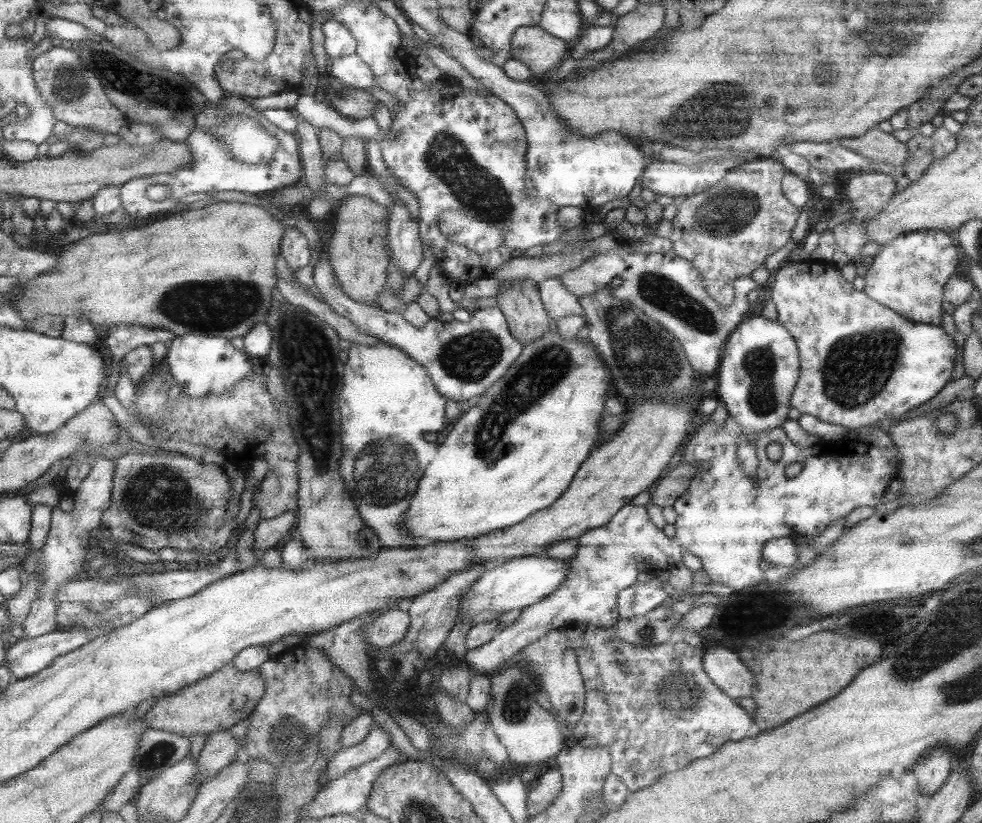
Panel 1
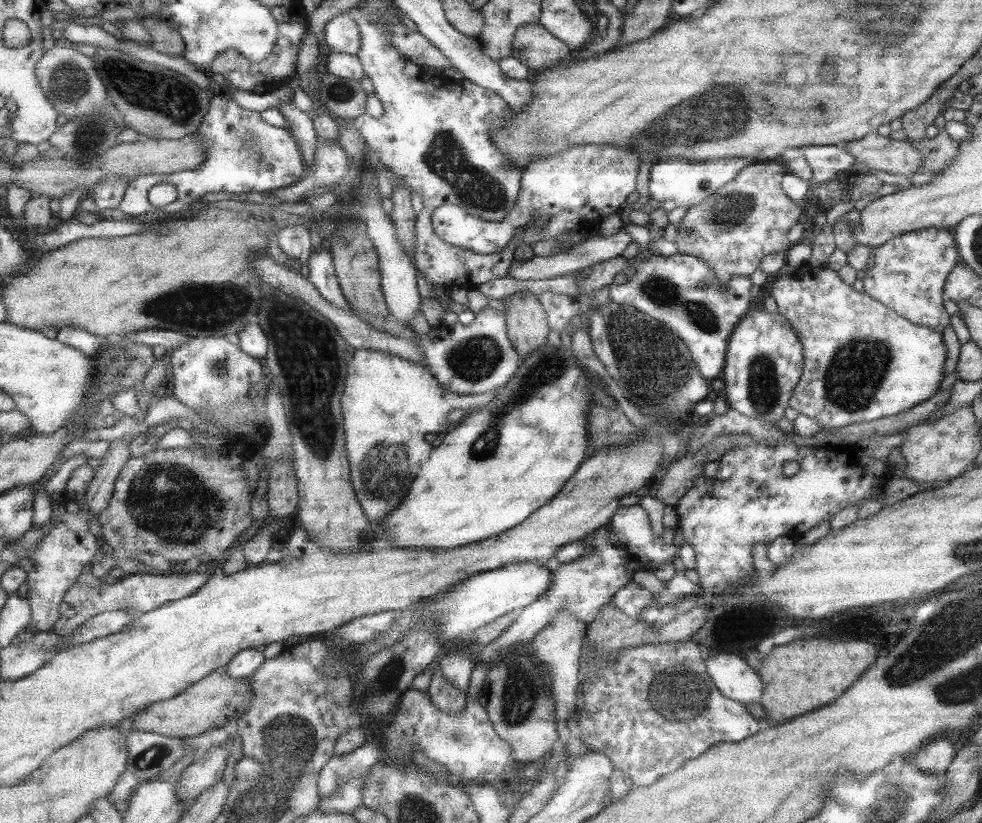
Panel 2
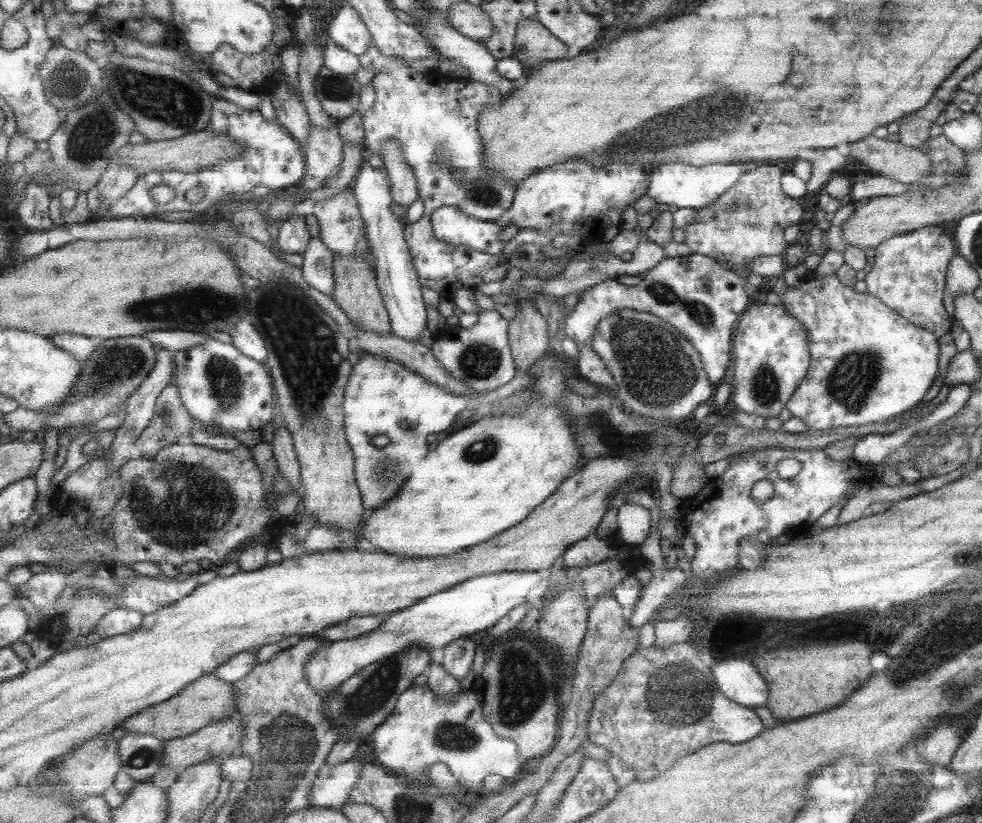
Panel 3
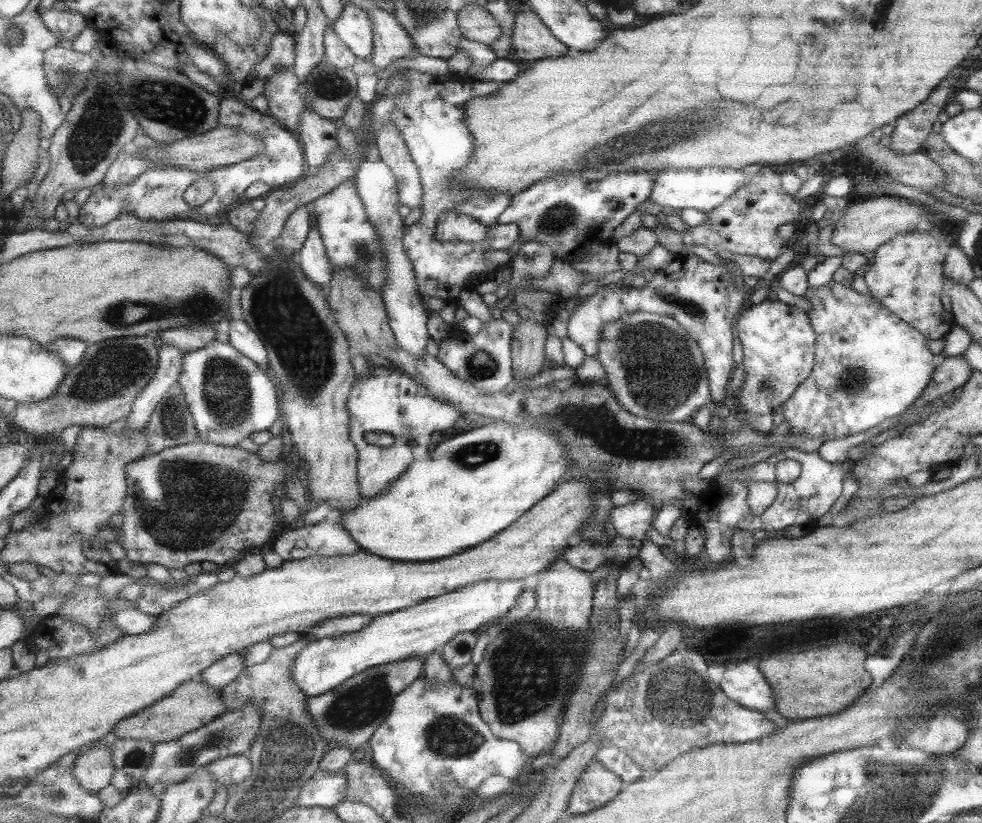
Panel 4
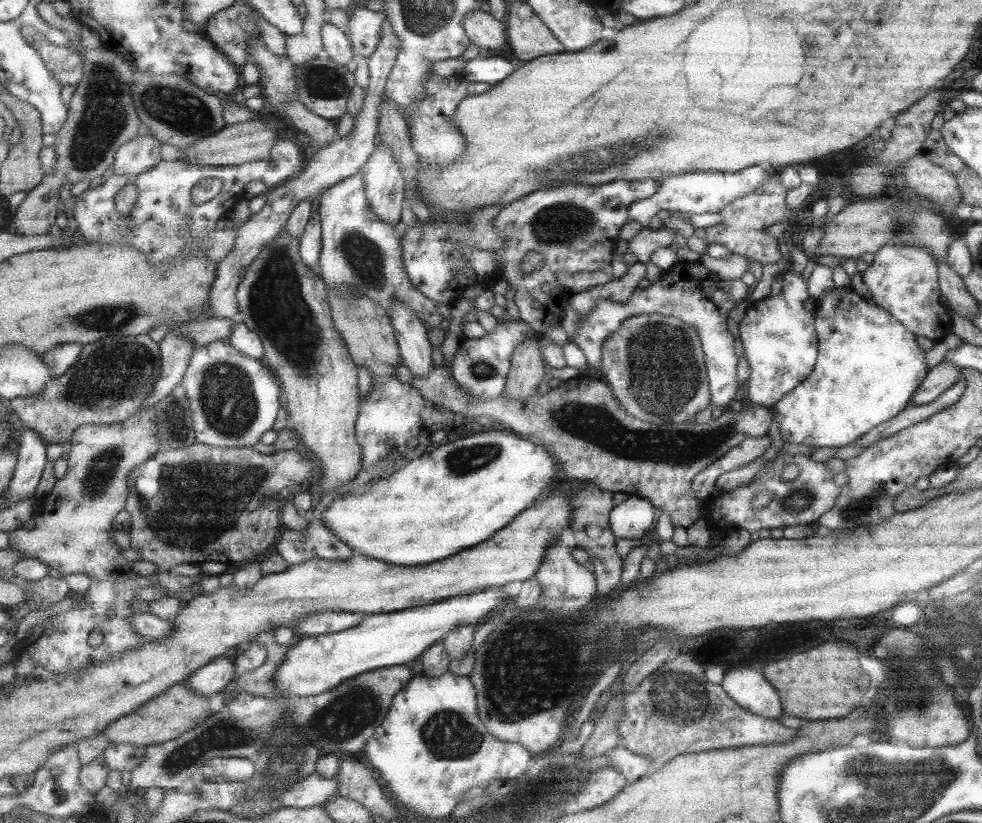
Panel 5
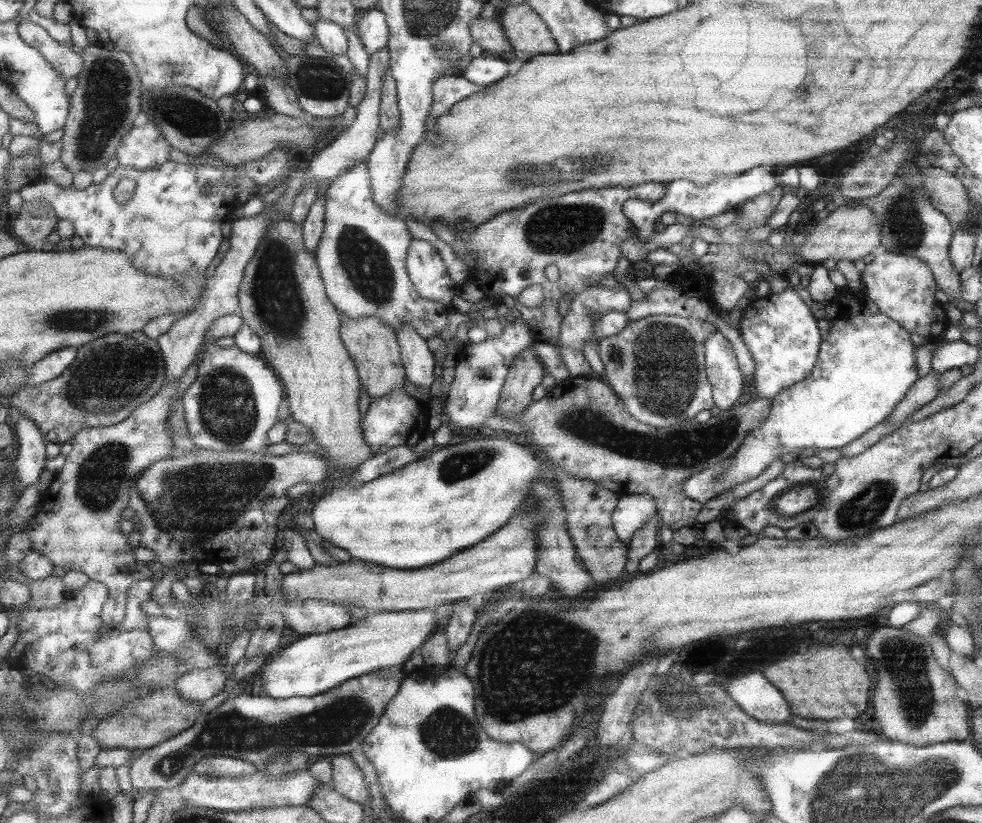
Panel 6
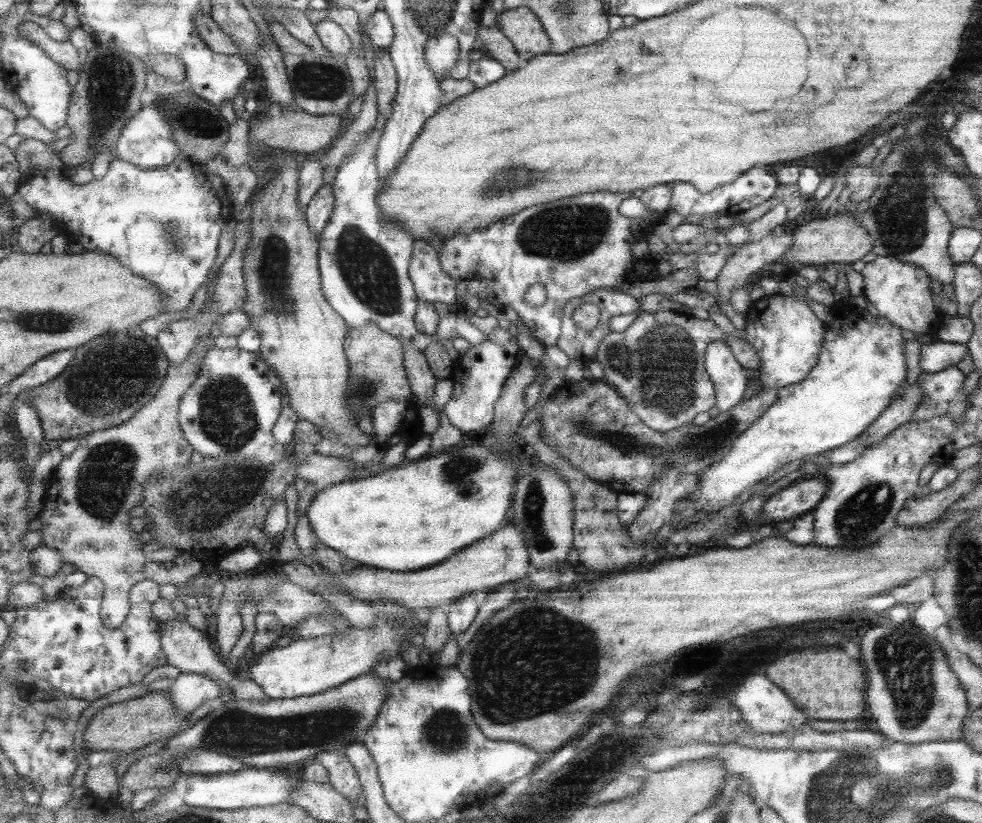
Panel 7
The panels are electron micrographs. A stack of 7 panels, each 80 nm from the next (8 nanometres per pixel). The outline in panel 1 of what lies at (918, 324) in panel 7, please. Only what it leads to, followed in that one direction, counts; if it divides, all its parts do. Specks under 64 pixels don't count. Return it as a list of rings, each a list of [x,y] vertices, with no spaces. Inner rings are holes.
[[[921,230],[897,236],[866,262],[862,291],[877,304],[907,320],[941,327],[942,288],[957,268],[956,245],[950,233],[943,231]]]

